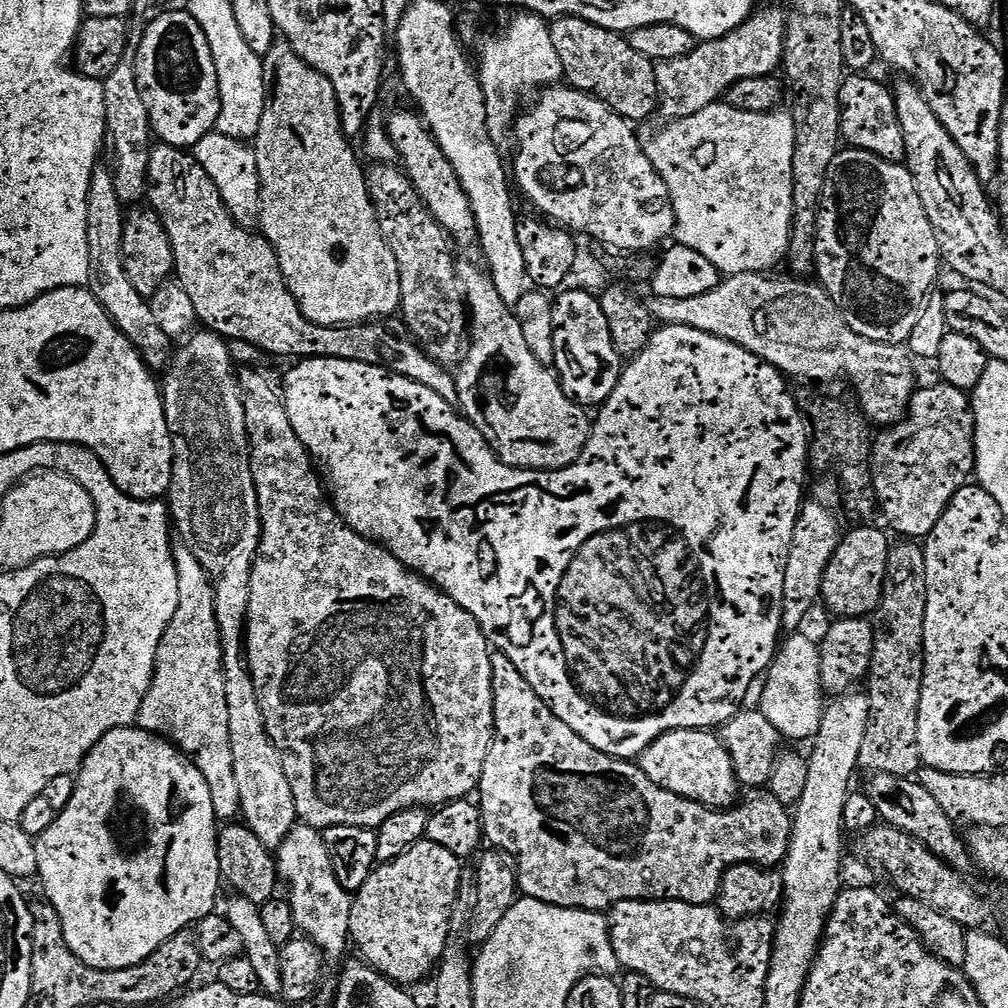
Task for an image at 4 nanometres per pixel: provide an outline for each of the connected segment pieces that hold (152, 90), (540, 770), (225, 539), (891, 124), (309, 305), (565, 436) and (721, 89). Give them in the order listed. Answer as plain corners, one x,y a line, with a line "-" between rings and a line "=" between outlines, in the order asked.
187,10
172,11
161,11
161,16
157,15
147,25
149,28
143,29
140,46
136,53
138,90
142,94
142,102
146,102
146,110
152,120
155,135
170,146
192,150
205,134
215,129
218,122
218,114
220,113
218,70
214,70
210,42
206,42
206,34
202,30
202,26
198,26
198,22
191,12
=
493,653
491,658
491,682
494,685
494,726
492,727
492,745
490,754
486,754
486,766
482,766
478,803
482,822
484,823
484,840
493,849
499,850
514,861
516,883
523,895
534,898
538,902
546,902
563,908
585,908
591,912
604,912
620,900
681,900
691,904
712,904
720,895
720,879
724,871
734,864
759,864
776,866
788,854
792,837
793,813
789,805
778,802
774,794
767,790
748,790
742,799
731,808
707,808
693,800
682,798
670,790
662,790
640,769
639,763
616,760
613,756
602,754
586,742
586,738
578,738
558,714
538,695
526,682
525,676
514,666
510,658
500,653
=
196,330
191,333
179,345
178,351
173,355
162,380
162,395
164,397
164,413
168,429
172,435
172,485
168,487
166,503
170,513
170,520
173,525
180,527
179,536
183,543
189,544
192,553
202,562
208,577
212,580
212,589
216,594
216,617
218,618
218,628
224,646
224,681
226,682
226,706
230,710
230,754
234,754
234,778
238,781
238,798
240,799
240,816
243,823
247,824
250,830
254,830
255,836
262,841
262,846
270,849
278,849
290,834
290,830
298,823
296,814
296,803
294,802
294,790
290,790
290,778
286,778
286,770
282,770
282,758
280,752
274,746
270,734
266,730
266,722
262,718
262,706
258,706
258,694
254,690
252,672
248,668
248,658
246,655
246,621
248,618
248,603
250,602
250,574
256,561
256,551
260,545
260,503
256,493
256,483
252,473
252,447
248,445
248,427
246,426
246,410
244,409
245,395
240,389
240,377
238,375
238,365
232,359
232,350
229,341
225,337
219,336
211,330
=
868,74
845,75
840,91
840,134
853,149
873,152
884,160
904,160
906,142
898,122
896,98
891,87
871,80
=
287,42
273,44
272,49
262,59
264,61
264,79
268,81
271,88
268,104
264,108
264,115
268,118
260,123
258,134
254,138
254,151
258,162
258,174
260,175
260,219
258,224
264,237
276,247
280,269
286,278
286,286
290,290
290,294
294,294
302,314
306,314
306,318
310,322
321,324
327,328
368,322
373,318
395,317
400,312
398,258
394,256
394,250
388,245
387,238
384,237
384,231
376,213
376,206
372,203
372,195
368,189
365,165
360,165
360,160
356,157
351,142
348,141
349,133
345,129
343,119
336,118
340,116
340,103
330,78
318,74
318,70
314,70
314,66
307,64
=
476,264
459,265
464,293
468,298
470,317
470,343
455,373
458,408
461,413
486,438
504,463
512,468
530,468
538,472
554,472
580,459
588,441
590,416
585,409
571,400
560,385
551,367
534,356
526,344
513,305
502,302
502,294
494,286
492,277
=
776,8
752,13
734,31
717,40
697,43
684,56
659,61
655,65
659,92
659,115
669,121
681,120
706,106
717,103
742,78
771,76
781,67
784,58
786,16

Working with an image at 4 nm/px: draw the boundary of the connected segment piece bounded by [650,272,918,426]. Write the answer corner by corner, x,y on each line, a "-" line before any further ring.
743,272
724,276
718,286
695,298
652,296
650,311
661,325
690,326
726,338
774,365
785,377
836,380
845,376
856,387
863,419
876,426
891,426
902,420
918,387
909,349
874,342
850,330
846,318
834,306
834,298
818,282
796,274
776,275

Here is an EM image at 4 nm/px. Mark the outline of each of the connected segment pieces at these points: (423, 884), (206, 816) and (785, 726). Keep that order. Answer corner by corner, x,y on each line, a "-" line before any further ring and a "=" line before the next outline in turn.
427,838
410,846
405,852
372,869
370,878
354,894
350,910
351,943
357,948
364,963
380,975
401,986
413,986
433,975
444,949
450,943
448,927
452,924
452,907
460,892
461,857
450,854
446,846
438,846
=
139,726
115,728
107,732
88,751
88,756
75,777
74,798
70,798
70,802
66,802
63,810
56,814
56,821
50,828
35,837
38,881
48,895
45,896
47,903
54,906
62,922
66,946
70,946
70,950
74,950
74,954
78,954
78,958
82,958
86,966
94,966
98,970
122,970
126,966
138,966
138,962
150,958
150,954
154,954
154,950
158,950
162,942
174,938
174,934
191,929
202,917
211,916
217,911
216,895
222,889
222,877
216,849
218,821
214,814
214,802
210,798
210,786
206,786
202,770
198,770
198,766
194,766
175,744
155,732
145,732
=
792,634
777,647
776,656
772,659
772,665
763,677
764,689
760,692
760,704
758,710
778,730
781,737
787,741
805,740
811,741
818,734
818,726
822,726
822,714
826,707
826,693
820,681
820,645
814,639
805,634

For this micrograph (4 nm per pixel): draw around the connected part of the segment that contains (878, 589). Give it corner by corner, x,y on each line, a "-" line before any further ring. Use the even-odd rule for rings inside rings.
868,522
861,528
852,528
840,537
836,556
830,558
822,578
820,600
837,617
871,617
872,611
884,603
884,585
888,583
888,553
890,539
880,528
871,528

